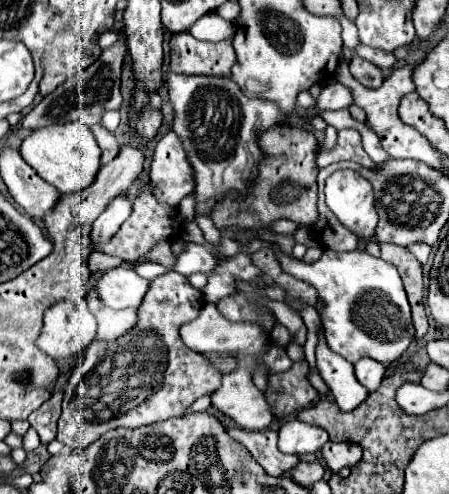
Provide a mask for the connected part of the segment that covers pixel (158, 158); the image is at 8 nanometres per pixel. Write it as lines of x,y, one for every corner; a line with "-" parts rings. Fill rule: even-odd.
175,132
165,134
155,146
151,182
155,198
169,206
177,206
195,190
191,162
187,160
183,142
175,136

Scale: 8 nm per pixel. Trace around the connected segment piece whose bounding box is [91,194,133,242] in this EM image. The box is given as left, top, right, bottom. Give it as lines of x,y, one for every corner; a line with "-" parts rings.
127,194
115,196
107,204
105,212
93,222
91,240
95,240
95,242
111,240
113,234
121,228
121,224
131,216
131,212
133,212
133,202
127,198

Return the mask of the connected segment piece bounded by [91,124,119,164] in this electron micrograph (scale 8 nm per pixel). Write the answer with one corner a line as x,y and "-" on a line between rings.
101,124
91,126
91,132
93,132
93,136
95,136
95,140
97,140
97,144
99,144
101,152
103,152
101,164
111,162
111,160
119,154
119,144
117,144
115,136
113,136
109,130
105,130

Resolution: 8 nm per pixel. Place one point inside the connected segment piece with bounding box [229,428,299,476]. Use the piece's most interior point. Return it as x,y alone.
263,445

